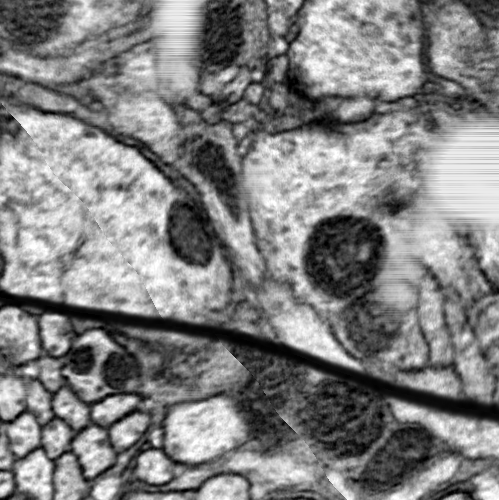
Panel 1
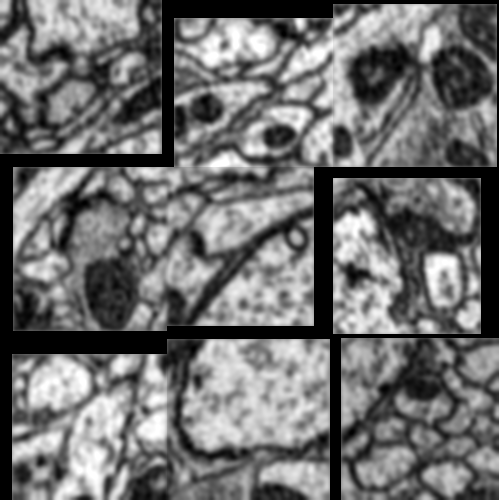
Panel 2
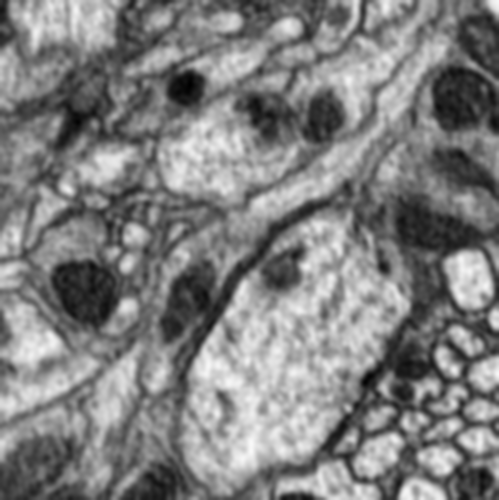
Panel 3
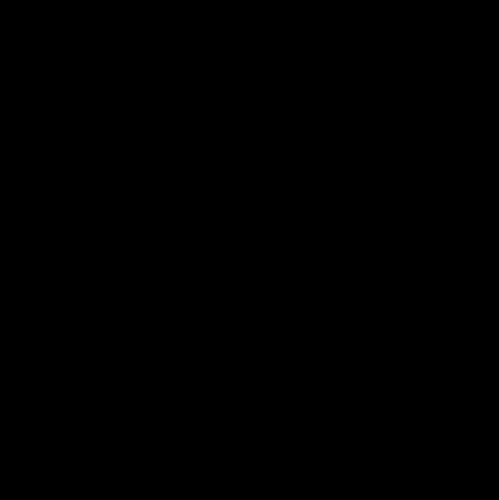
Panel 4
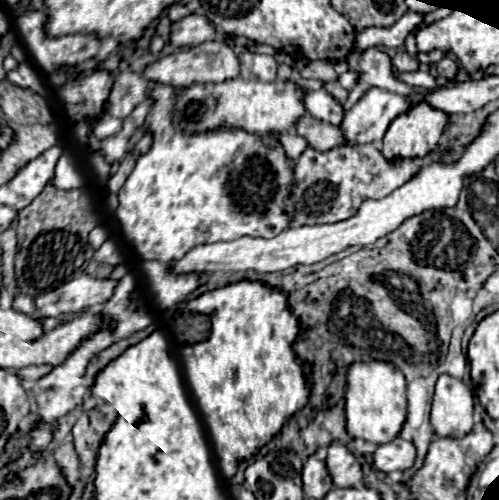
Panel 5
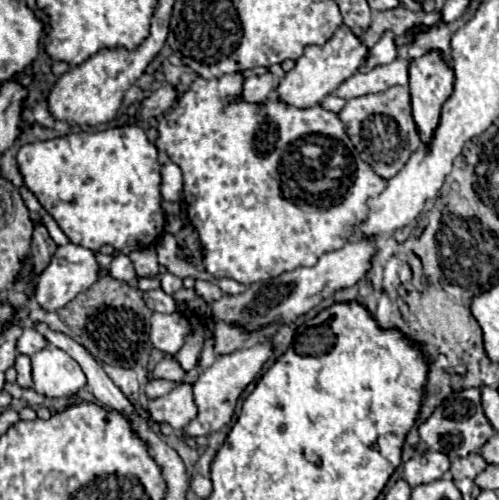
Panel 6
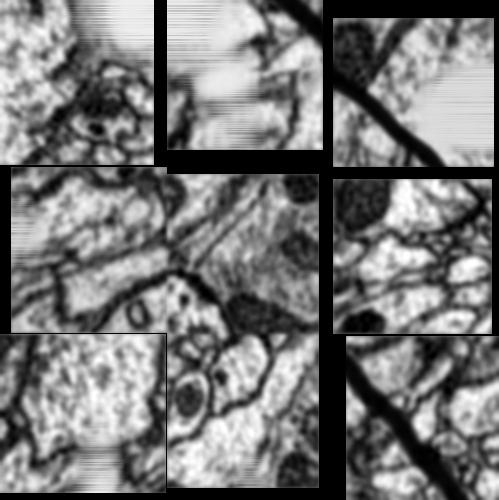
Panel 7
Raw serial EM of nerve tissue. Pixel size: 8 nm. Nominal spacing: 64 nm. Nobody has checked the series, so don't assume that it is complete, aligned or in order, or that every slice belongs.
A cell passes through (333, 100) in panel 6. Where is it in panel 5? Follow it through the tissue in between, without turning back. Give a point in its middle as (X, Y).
(294, 145)

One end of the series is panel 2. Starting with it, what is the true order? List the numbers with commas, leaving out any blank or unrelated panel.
2, 7, 3, 5, 1, 6

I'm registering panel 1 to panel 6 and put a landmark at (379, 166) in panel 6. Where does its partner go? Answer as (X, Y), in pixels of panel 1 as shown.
(347, 325)

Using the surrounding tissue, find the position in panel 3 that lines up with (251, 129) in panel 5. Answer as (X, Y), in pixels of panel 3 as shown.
(242, 76)

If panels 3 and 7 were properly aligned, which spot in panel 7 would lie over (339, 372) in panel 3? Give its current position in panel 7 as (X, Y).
(27, 109)

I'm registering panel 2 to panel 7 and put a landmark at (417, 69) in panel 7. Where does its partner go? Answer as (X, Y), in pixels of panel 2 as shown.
(242, 309)

